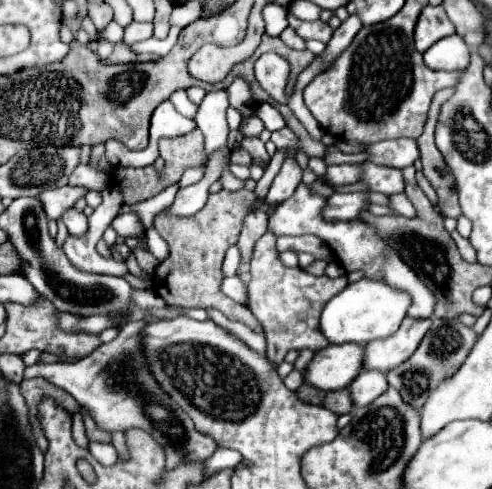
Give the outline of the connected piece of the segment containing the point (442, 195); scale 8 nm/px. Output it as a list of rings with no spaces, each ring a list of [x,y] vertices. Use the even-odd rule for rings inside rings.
[[[442,89],[434,95],[430,111],[428,111],[428,121],[424,127],[424,133],[416,139],[418,141],[418,149],[420,149],[420,161],[422,161],[422,171],[426,175],[426,179],[430,181],[430,185],[436,189],[438,193],[438,207],[442,209],[444,217],[460,217],[460,203],[458,203],[458,195],[456,195],[456,179],[450,171],[450,167],[444,163],[444,157],[440,155],[438,147],[434,145],[434,129],[436,129],[436,121],[438,121],[438,111],[440,105],[450,99],[452,89]]]

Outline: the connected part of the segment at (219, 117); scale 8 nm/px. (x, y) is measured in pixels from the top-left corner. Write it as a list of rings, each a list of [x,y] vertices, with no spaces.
[[[210,91],[198,105],[194,121],[206,137],[206,155],[212,155],[214,149],[226,145],[228,131],[230,131],[226,123],[228,105],[230,103],[226,91]]]

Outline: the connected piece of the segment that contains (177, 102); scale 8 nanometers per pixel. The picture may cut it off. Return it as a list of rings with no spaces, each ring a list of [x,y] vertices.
[[[176,91],[176,93],[172,93],[170,101],[172,101],[172,105],[174,105],[182,115],[186,115],[186,117],[192,117],[194,111],[196,111],[196,105],[190,103],[190,99],[186,97],[184,91]]]

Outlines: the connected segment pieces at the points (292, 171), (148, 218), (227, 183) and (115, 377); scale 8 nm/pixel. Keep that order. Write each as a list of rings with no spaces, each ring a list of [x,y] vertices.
[[[286,157],[278,175],[274,177],[274,181],[270,185],[268,201],[270,203],[282,203],[284,199],[288,199],[296,191],[300,181],[302,181],[302,169],[298,167],[294,157]]]
[[[174,184],[146,201],[132,206],[123,205],[120,211],[118,211],[118,215],[126,212],[137,212],[145,228],[148,229],[153,226],[155,215],[173,203],[177,191],[178,185]]]
[[[228,167],[224,169],[224,173],[222,173],[220,181],[222,181],[224,189],[228,189],[228,191],[238,191],[238,189],[242,189],[242,187],[244,187],[244,181],[240,181],[240,179],[232,177],[232,173],[230,173],[230,169],[228,169]]]
[[[146,321],[124,325],[114,341],[100,345],[96,351],[92,351],[92,355],[86,355],[80,361],[30,365],[24,369],[24,379],[42,377],[68,391],[82,407],[90,409],[90,415],[106,431],[128,431],[128,427],[148,431],[148,435],[152,435],[160,447],[164,447],[168,469],[180,463],[206,461],[216,451],[216,443],[198,433],[192,419],[176,403],[172,403],[172,399],[154,381],[140,347],[140,331],[144,325]]]

